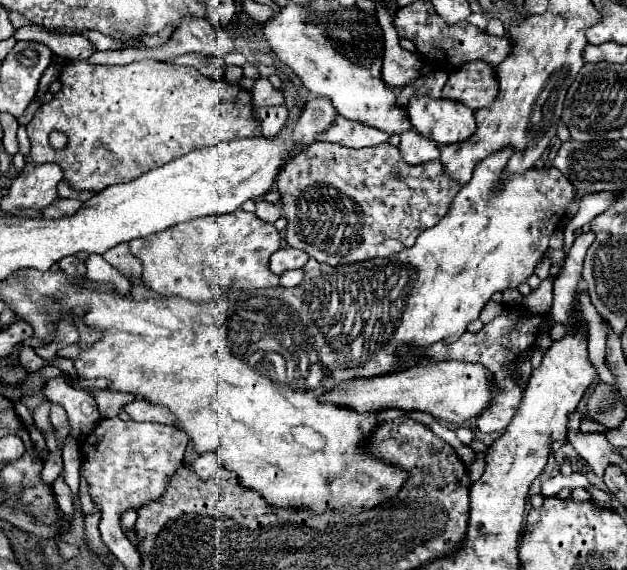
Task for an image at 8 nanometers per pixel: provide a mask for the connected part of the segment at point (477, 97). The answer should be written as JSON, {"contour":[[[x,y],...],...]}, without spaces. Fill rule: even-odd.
{"contour":[[[477,60],[461,66],[447,78],[441,98],[461,102],[471,110],[479,110],[489,106],[497,92],[499,84],[495,80],[493,66]]]}

